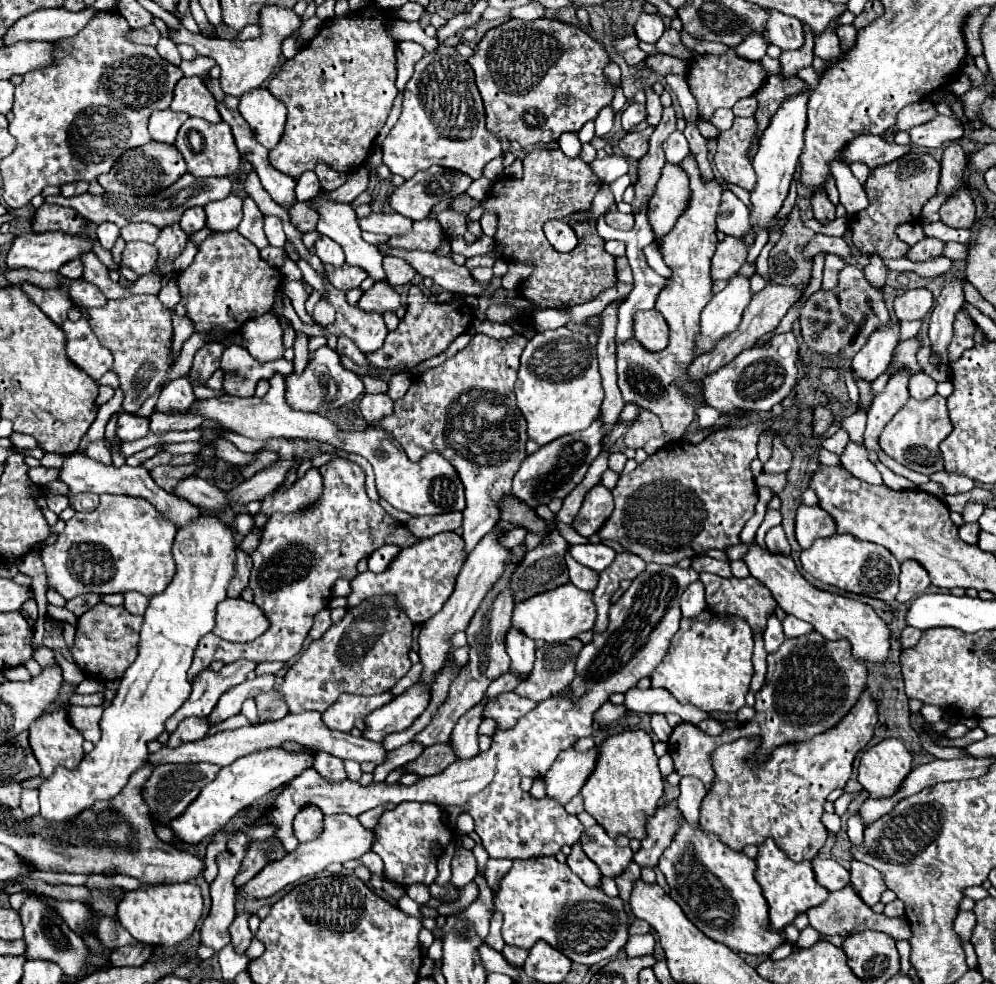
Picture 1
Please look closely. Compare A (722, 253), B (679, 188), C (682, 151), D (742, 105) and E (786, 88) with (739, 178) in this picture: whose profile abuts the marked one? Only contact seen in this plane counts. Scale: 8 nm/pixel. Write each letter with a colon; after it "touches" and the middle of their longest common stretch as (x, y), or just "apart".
A: apart
B: apart
C: apart
D: touches (745, 116)
E: touches (752, 137)

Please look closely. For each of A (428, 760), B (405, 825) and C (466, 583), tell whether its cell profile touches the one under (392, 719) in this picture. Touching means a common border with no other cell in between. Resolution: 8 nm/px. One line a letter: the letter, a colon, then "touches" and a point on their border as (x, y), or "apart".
A: apart
B: apart
C: touches (424, 685)

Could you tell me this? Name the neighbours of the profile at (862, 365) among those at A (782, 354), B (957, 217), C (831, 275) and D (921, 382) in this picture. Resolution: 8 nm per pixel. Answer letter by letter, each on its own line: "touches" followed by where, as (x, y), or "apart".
A: apart
B: apart
C: apart
D: apart

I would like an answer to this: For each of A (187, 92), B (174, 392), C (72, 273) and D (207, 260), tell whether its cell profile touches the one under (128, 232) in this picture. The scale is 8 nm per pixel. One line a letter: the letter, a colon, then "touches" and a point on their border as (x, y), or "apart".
A: apart
B: apart
C: apart
D: apart

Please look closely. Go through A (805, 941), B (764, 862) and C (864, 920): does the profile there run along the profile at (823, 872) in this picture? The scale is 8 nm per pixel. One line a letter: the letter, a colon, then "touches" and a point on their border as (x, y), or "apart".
A: apart
B: touches (815, 878)
C: touches (839, 889)

